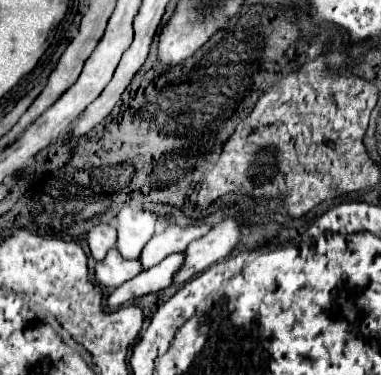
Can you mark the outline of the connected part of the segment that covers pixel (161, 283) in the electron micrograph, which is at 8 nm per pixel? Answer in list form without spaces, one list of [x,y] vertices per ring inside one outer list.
[[[173,253],[169,255],[165,261],[161,261],[159,265],[145,269],[143,273],[139,273],[137,277],[125,281],[123,285],[119,285],[107,299],[109,307],[117,309],[133,299],[139,299],[147,293],[157,293],[161,289],[171,287],[173,283],[173,275],[183,267],[185,261],[185,253]]]

